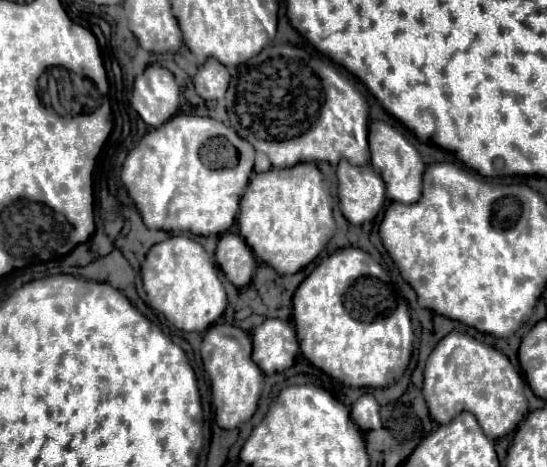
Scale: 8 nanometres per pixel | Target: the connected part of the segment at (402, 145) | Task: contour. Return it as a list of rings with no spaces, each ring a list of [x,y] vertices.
[[[371,121],[369,125],[369,149],[371,149],[371,165],[381,175],[387,185],[387,197],[401,203],[415,203],[421,197],[421,175],[425,163],[421,161],[419,151],[391,125],[383,121]]]

